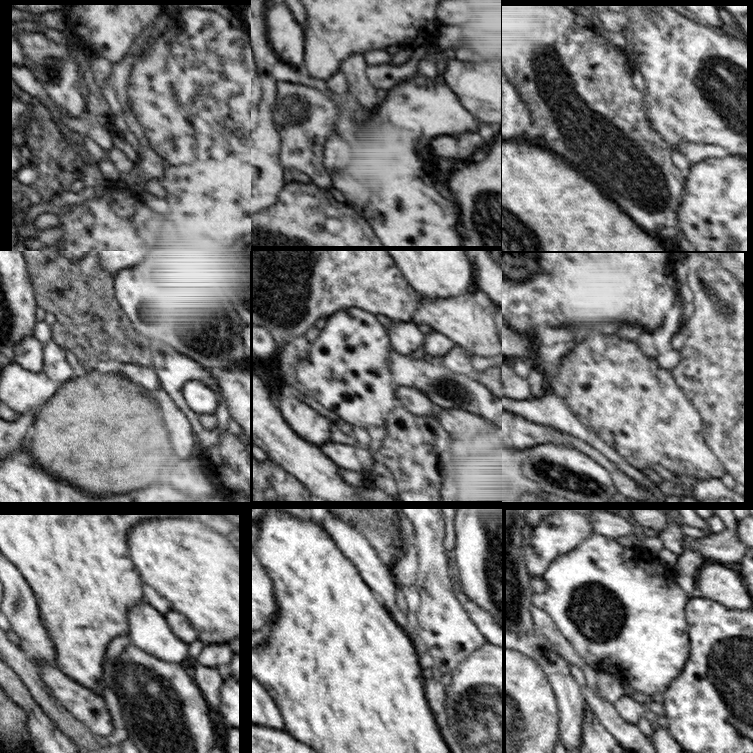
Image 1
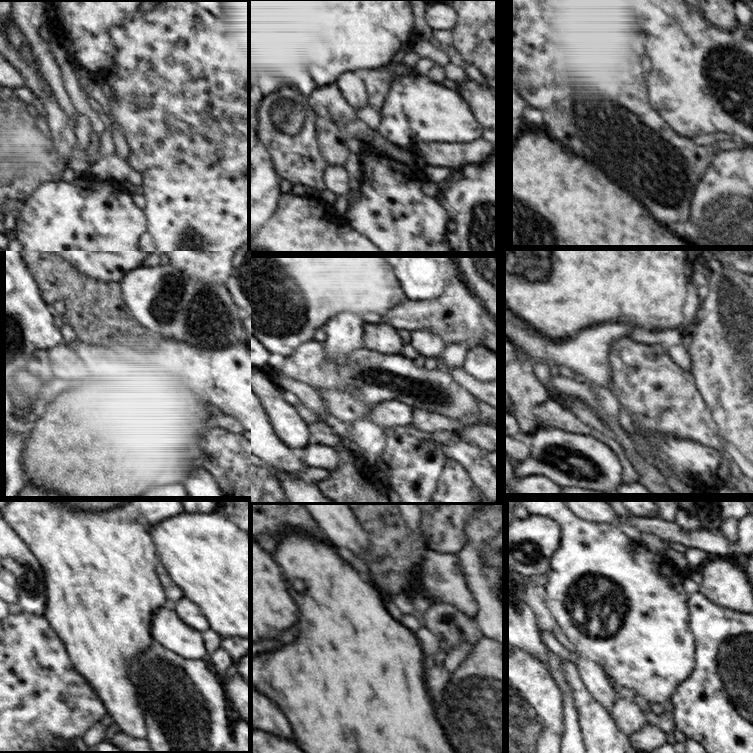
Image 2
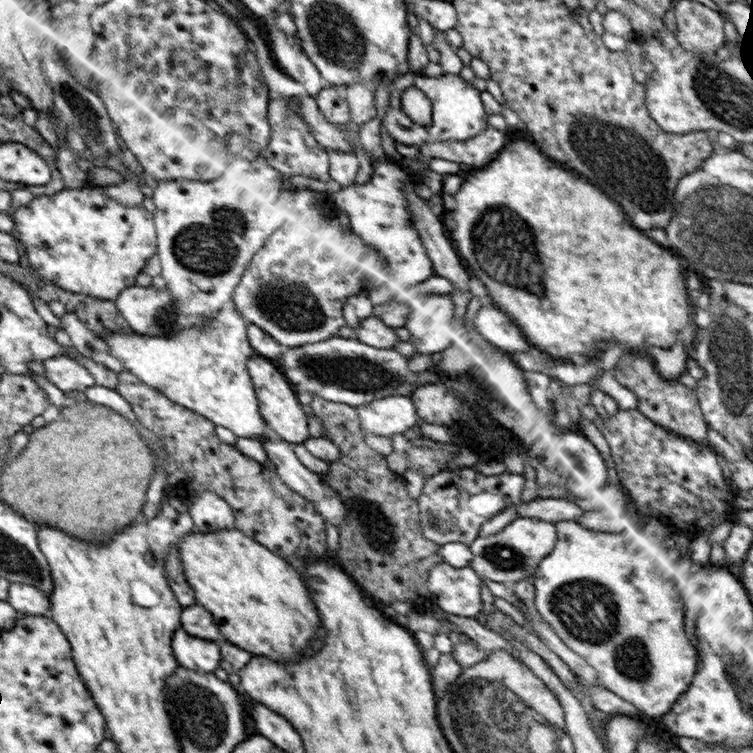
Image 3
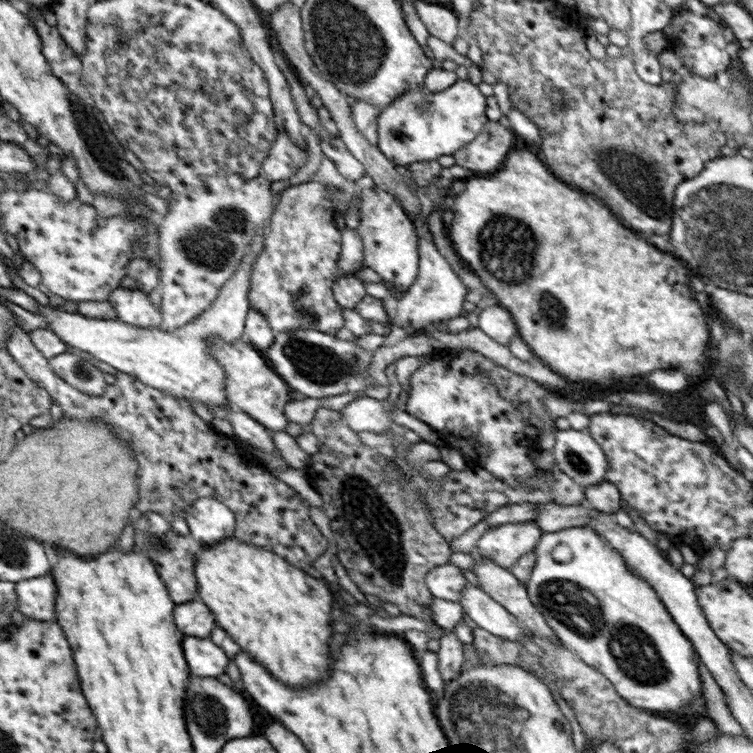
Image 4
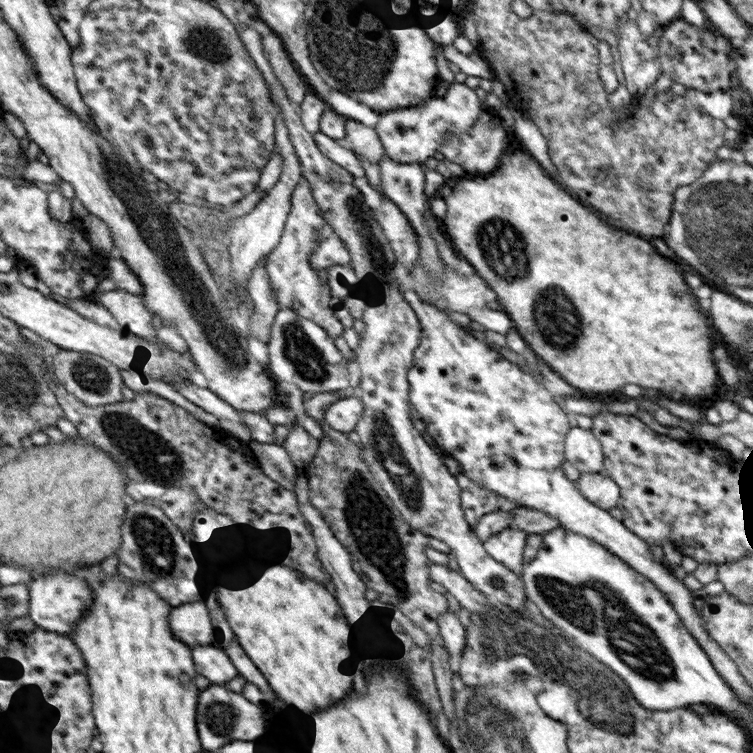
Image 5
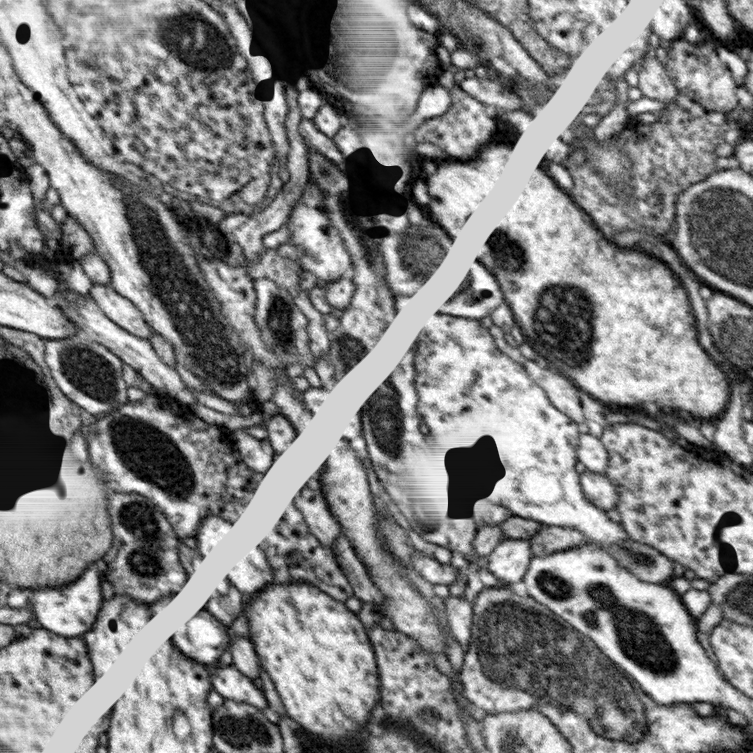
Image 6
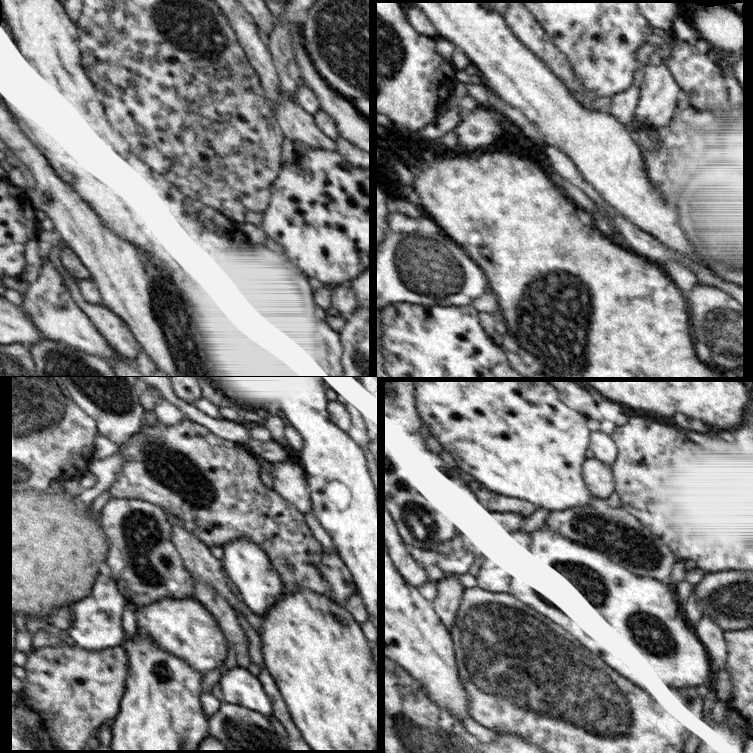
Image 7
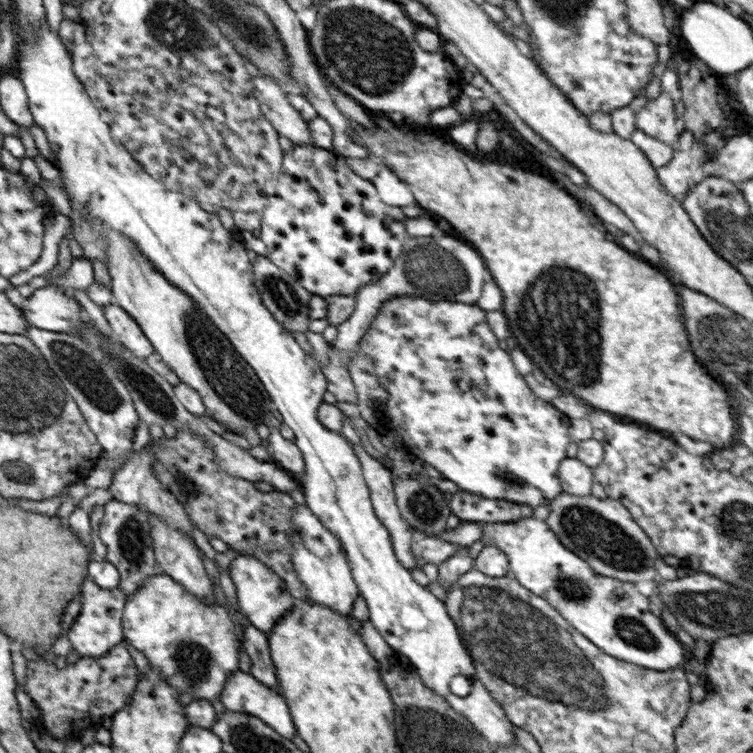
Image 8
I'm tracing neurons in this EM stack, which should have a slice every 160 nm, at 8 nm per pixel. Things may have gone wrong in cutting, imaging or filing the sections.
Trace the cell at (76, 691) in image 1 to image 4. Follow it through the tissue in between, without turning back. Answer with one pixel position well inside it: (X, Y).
(14, 729)

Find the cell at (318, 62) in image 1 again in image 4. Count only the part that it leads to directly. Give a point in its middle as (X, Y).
(355, 33)

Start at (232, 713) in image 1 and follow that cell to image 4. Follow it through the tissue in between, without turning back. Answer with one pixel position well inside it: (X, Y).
(292, 751)

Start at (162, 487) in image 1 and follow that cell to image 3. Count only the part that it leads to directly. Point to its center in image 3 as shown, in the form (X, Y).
(112, 601)

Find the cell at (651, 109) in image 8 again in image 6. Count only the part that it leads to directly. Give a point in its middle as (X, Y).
(654, 82)

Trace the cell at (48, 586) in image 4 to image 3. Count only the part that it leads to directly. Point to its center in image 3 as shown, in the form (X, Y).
(29, 600)

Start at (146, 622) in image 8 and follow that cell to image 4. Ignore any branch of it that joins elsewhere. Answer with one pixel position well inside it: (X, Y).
(194, 619)

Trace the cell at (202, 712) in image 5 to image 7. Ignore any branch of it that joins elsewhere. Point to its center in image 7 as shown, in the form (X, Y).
(249, 735)

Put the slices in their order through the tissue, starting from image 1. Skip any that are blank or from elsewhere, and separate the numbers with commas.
1, 2, 3, 4, 5, 6, 7, 8

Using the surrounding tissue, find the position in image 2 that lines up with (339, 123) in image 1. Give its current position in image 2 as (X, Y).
(332, 129)

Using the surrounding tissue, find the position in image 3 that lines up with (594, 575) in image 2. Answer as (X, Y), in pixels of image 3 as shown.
(592, 579)

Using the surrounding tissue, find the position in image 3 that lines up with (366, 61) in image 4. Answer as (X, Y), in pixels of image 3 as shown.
(362, 57)

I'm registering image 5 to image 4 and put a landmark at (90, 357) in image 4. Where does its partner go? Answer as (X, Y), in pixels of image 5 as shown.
(90, 357)

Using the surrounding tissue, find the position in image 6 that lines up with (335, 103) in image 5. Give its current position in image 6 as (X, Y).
(329, 98)

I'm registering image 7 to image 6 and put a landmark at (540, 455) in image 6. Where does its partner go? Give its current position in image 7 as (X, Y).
(551, 447)

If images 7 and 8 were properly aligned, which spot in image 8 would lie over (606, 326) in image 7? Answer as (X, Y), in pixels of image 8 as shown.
(611, 329)

